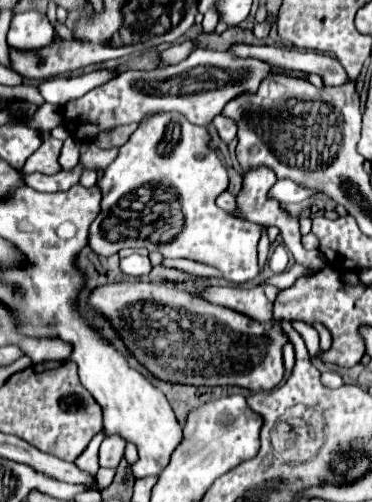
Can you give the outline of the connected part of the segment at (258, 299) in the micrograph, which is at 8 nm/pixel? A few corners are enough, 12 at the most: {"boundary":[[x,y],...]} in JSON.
{"boundary":[[209,287],[209,303],[269,321],[271,301],[260,287]]}

